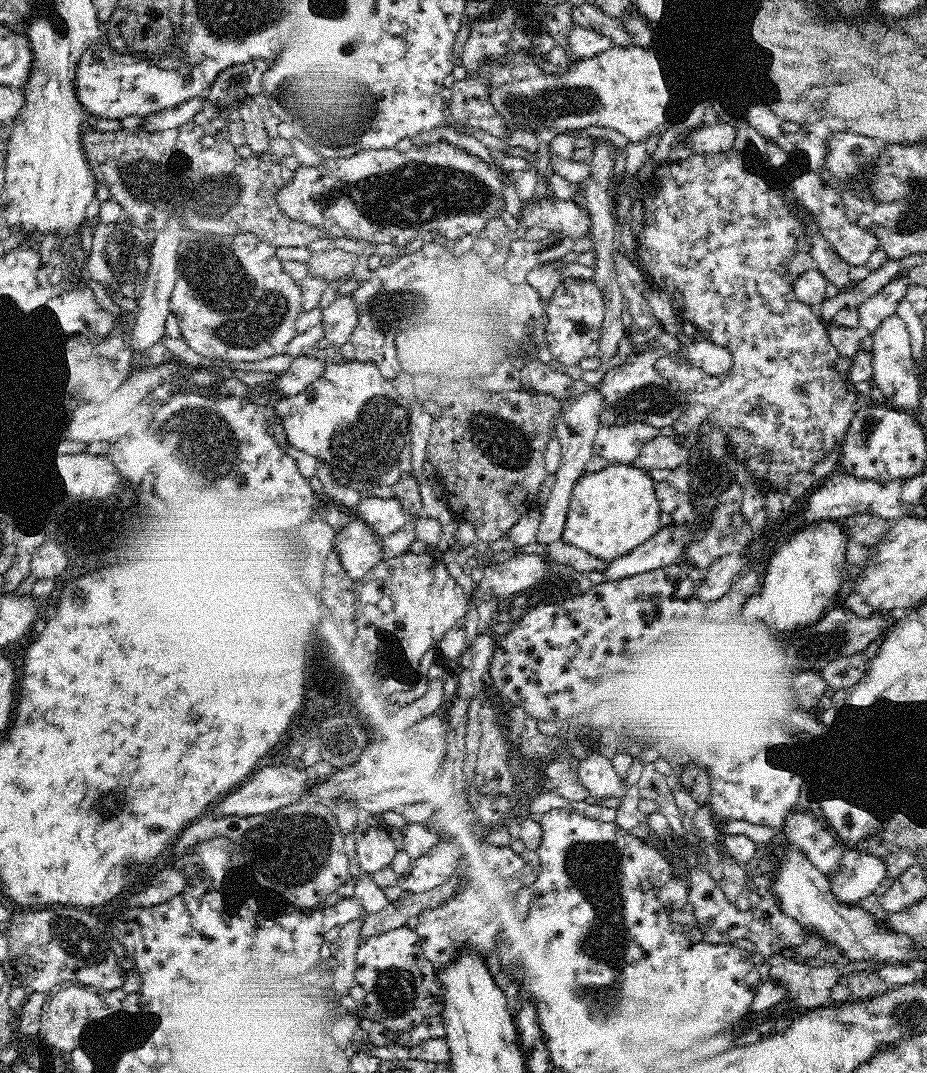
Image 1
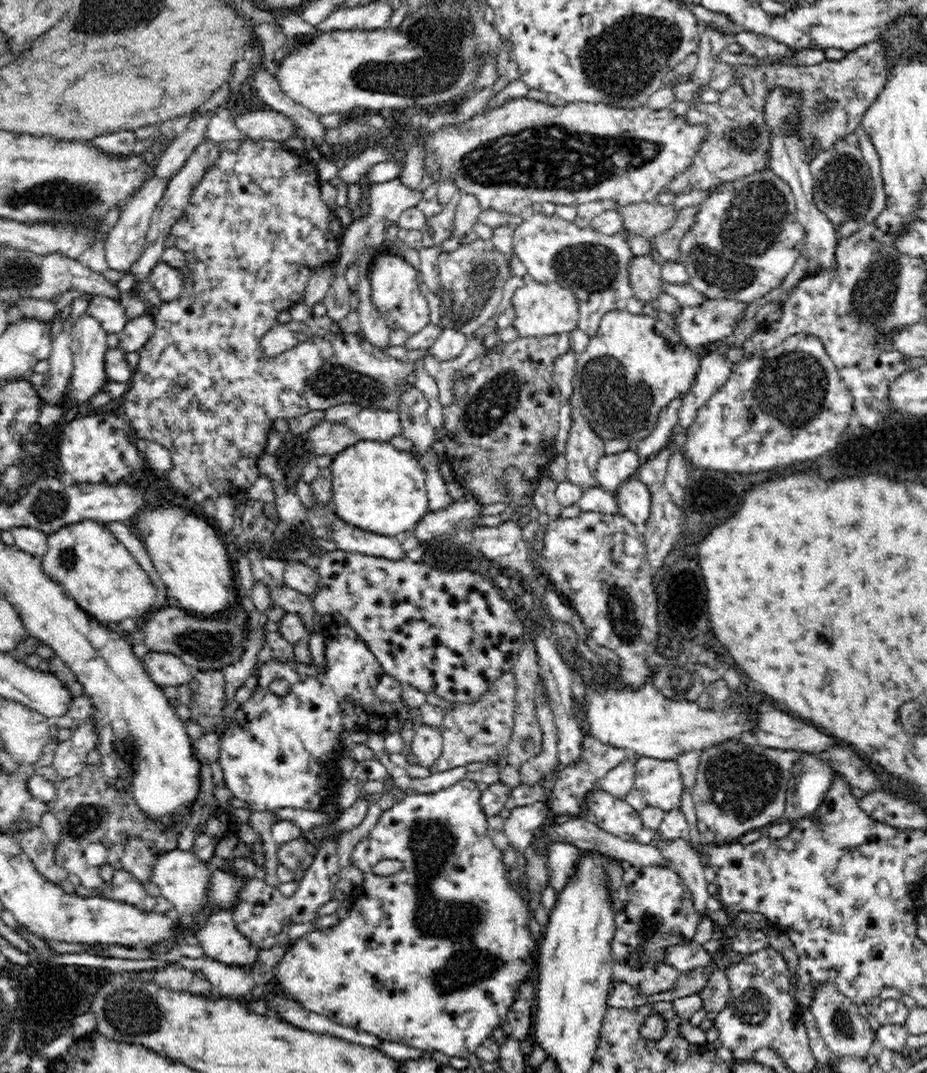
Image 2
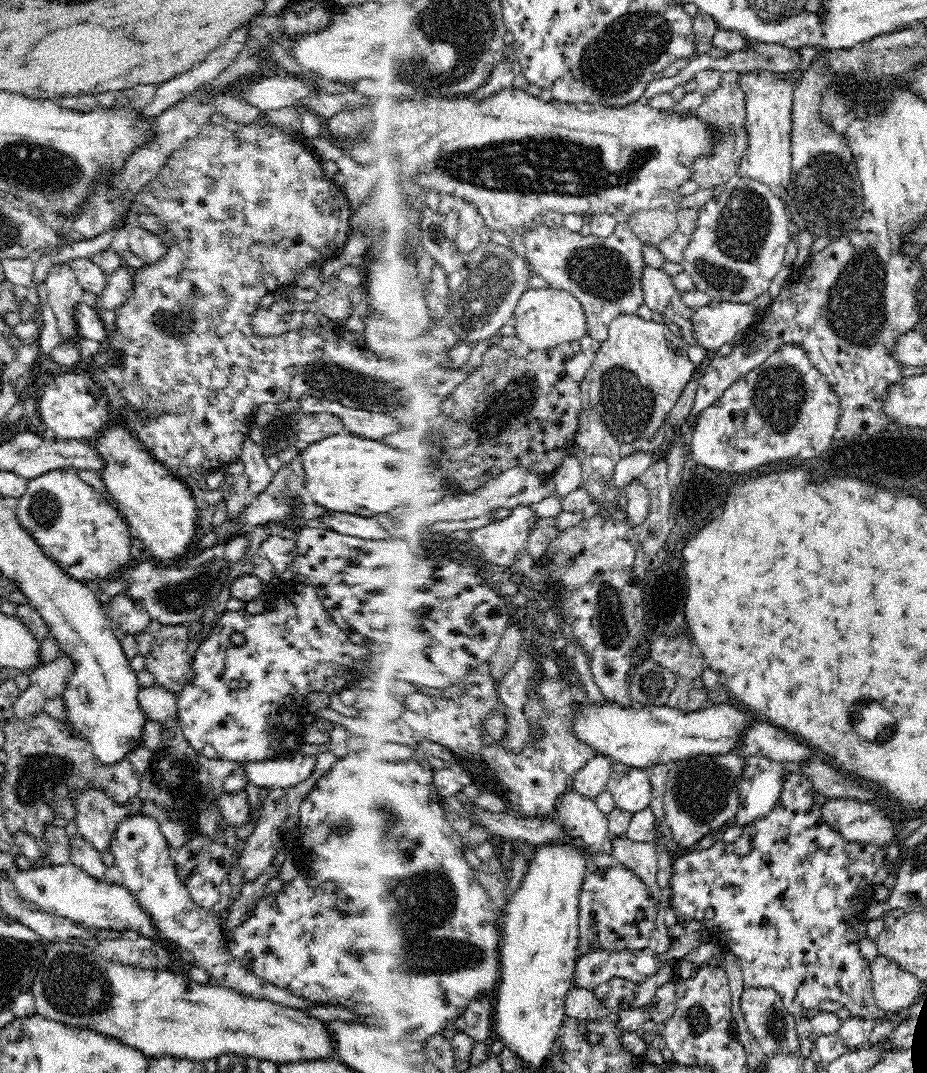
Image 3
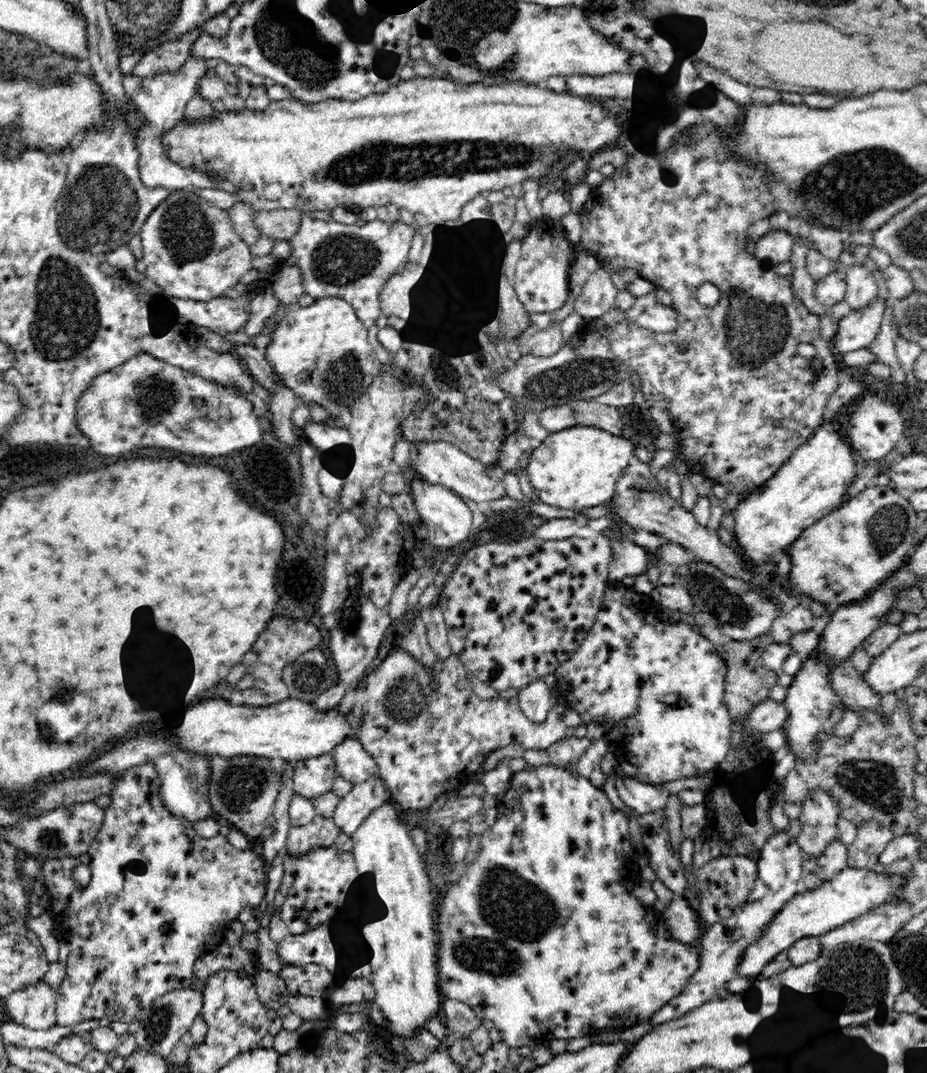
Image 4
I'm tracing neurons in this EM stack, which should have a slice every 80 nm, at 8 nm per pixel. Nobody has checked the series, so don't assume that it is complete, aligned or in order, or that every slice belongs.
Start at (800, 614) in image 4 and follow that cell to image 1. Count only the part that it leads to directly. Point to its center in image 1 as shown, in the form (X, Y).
(844, 673)

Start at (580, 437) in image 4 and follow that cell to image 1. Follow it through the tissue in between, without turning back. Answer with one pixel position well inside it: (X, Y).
(611, 512)

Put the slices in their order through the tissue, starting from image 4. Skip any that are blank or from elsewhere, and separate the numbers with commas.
4, 3, 2, 1

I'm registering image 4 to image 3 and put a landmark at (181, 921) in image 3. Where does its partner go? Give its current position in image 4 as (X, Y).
(746, 932)

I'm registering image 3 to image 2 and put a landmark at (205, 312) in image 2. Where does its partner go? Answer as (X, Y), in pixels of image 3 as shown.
(188, 284)

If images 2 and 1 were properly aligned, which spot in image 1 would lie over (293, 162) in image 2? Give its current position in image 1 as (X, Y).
(671, 177)

